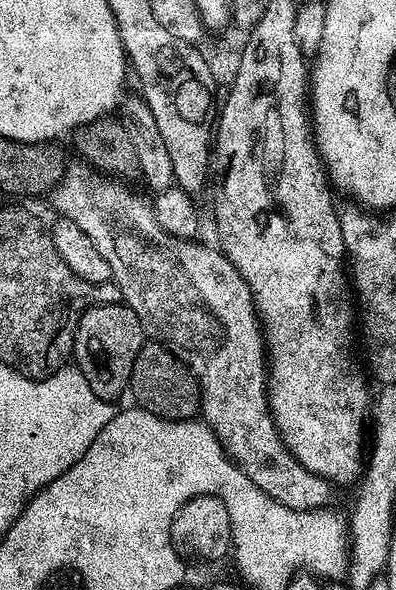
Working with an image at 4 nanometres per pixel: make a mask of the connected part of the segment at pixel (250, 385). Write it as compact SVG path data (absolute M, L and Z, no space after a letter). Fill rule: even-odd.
M64 179L53 191L52 200L54 200L55 214L58 217L72 219L72 223L76 223L76 227L80 227L80 231L84 231L84 235L88 235L88 239L92 239L92 243L96 243L100 255L104 255L104 259L108 259L111 278L119 291L122 292L122 301L129 305L132 311L136 311L136 315L142 324L143 334L147 338L159 341L162 345L167 345L194 372L194 377L198 380L198 389L202 393L201 420L205 421L210 426L211 431L216 434L222 448L226 451L227 458L233 461L244 475L248 475L248 479L252 479L252 483L256 483L256 487L260 491L264 491L264 495L268 495L273 501L280 503L284 507L311 511L329 506L331 504L331 482L325 481L323 477L316 475L312 471L308 471L308 467L304 467L294 458L292 451L288 451L288 447L283 443L274 422L274 417L270 414L270 398L268 396L268 341L264 336L264 325L260 320L260 314L254 306L254 297L250 293L248 283L244 283L240 271L236 271L236 267L232 267L229 259L217 248L209 249L206 245L197 245L199 243L197 240L173 237L170 233L165 233L159 227L159 224L156 223L151 202L129 193L126 190L129 188L125 184L115 183L110 179L100 179L102 181L70 180Z

